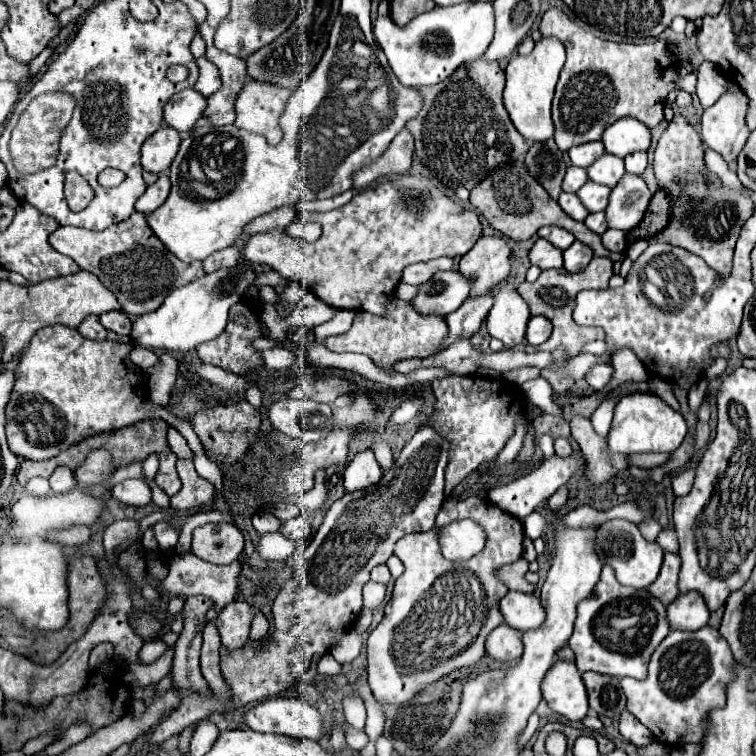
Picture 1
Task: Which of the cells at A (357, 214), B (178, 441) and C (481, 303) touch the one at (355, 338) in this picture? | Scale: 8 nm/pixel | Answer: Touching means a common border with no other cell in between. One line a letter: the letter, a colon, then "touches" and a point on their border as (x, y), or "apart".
A: touches (377, 314)
B: apart
C: touches (448, 331)

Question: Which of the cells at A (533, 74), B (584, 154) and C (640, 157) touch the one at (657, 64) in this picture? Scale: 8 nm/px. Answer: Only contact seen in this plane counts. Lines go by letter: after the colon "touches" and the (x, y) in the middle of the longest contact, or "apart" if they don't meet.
A: touches (565, 53)
B: touches (582, 143)
C: apart

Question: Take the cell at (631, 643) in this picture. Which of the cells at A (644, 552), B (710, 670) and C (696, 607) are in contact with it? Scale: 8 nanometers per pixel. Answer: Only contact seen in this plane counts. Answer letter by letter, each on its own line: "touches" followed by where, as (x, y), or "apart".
A: touches (620, 582)
B: touches (649, 661)
C: touches (667, 618)

